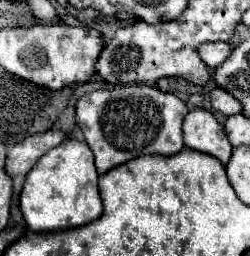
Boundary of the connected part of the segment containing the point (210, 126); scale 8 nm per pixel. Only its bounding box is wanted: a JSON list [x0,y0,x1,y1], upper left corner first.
[183,108,231,164]

